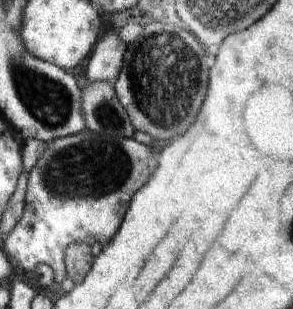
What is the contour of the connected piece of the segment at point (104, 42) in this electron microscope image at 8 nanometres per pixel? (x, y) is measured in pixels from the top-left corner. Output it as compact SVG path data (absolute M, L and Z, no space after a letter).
M107 31L101 40L96 42L95 50L87 62L85 74L90 82L107 81L114 86L121 67L127 44L119 37L117 31Z

